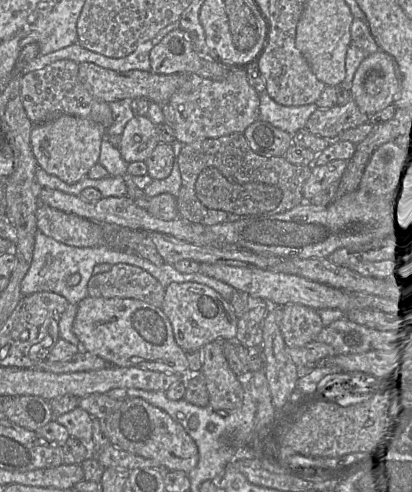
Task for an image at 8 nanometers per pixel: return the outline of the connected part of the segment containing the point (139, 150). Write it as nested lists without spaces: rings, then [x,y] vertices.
[[[134,115],[121,134],[119,151],[128,164],[145,161],[159,143],[156,125],[147,116]]]

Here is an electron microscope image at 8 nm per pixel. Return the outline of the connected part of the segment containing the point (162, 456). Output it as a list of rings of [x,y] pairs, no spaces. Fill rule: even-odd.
[[[127,397],[105,419],[106,436],[119,449],[158,461],[163,471],[183,471],[189,474],[198,464],[199,451],[195,441],[183,426],[168,413],[140,397]]]

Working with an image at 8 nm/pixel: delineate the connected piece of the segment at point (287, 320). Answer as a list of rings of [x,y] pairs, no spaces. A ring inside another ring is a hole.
[[[298,303],[279,307],[279,323],[287,347],[306,345],[324,327],[319,310]]]

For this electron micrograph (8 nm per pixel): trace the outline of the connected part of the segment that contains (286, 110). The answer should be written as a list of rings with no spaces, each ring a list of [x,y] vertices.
[[[266,91],[259,93],[259,119],[292,135],[306,126],[310,115],[317,109],[317,104],[284,106],[274,101]]]

